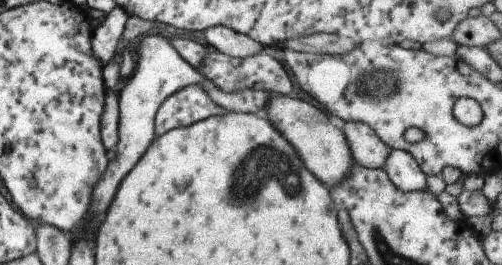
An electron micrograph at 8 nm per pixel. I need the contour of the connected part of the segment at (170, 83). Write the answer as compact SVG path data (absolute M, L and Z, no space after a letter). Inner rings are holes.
M147 35L135 43L133 58L133 71L127 79L123 80L123 86L116 95L118 105L118 140L114 149L115 159L107 162L103 175L93 185L91 201L89 202L89 207L87 207L86 214L69 232L69 234L73 235L73 237L69 237L70 243L77 243L83 237L96 237L95 233L97 227L99 227L101 217L107 211L107 207L109 207L109 203L111 203L111 199L113 199L113 195L117 191L117 185L127 175L127 171L141 159L142 153L155 137L155 133L153 133L153 119L158 105L161 105L161 101L165 97L169 97L169 95L187 85L199 84L211 101L225 111L253 114L258 109L253 98L253 89L243 88L243 91L235 91L235 93L219 91L211 81L207 81L201 73L195 71L191 65L181 59L179 53L173 49L171 40L165 39L160 35Z

